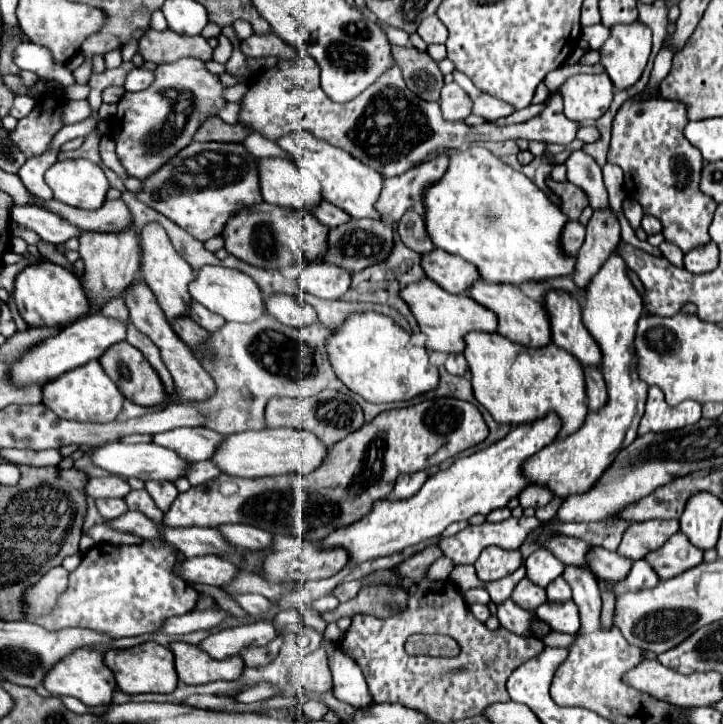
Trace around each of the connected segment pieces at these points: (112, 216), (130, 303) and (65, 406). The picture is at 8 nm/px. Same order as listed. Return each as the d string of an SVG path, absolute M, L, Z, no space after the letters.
M37 199L37 203L41 203L43 209L57 213L59 217L67 219L71 225L79 227L79 229L87 229L87 231L123 231L133 223L131 211L127 209L127 205L123 203L123 199L115 199L115 201L105 201L103 207L95 209L95 211L81 211L77 207L69 207L57 199Z
M137 281L137 283L131 283L131 287L127 287L123 291L123 297L125 297L125 303L129 307L129 319L131 323L141 331L145 333L161 351L161 359L163 363L167 365L169 373L173 375L173 381L175 381L175 389L179 391L179 395L183 399L207 399L209 395L213 395L215 391L215 383L213 379L207 375L207 371L201 367L201 363L195 359L195 355L191 353L191 349L175 335L175 331L169 327L159 303L155 301L155 295L151 293L151 289L143 283L143 281Z
M89 361L87 365L77 367L65 375L53 379L49 385L45 385L41 403L63 419L89 421L89 423L109 423L119 415L123 401L125 401L125 397L121 395L117 385L109 379L109 375L105 375L99 361Z

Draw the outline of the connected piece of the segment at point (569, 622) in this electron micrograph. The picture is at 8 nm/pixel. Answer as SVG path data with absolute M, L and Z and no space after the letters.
M573 599L563 601L563 603L543 603L541 607L535 609L535 613L551 625L553 631L561 633L577 633L581 629L581 617L579 617L579 607L573 603Z

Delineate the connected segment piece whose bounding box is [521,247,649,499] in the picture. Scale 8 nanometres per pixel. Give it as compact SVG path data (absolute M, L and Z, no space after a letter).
M615 247L599 273L589 281L585 295L587 303L583 309L583 323L603 353L601 371L609 387L609 403L601 411L589 413L583 427L573 435L543 447L533 457L525 459L521 467L523 475L531 479L533 485L547 487L555 497L561 499L587 491L599 479L601 471L605 471L605 467L609 467L609 463L615 459L615 453L637 437L637 427L643 417L649 387L639 381L633 355L633 335L637 329L637 319L643 313L643 303L639 291L631 283L627 269L629 267L625 259L617 253Z

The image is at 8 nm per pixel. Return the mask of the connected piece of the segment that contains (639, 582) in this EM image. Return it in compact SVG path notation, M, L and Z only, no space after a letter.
M633 561L631 571L625 575L623 581L611 581L611 579L597 579L601 591L613 591L615 597L623 595L625 591L643 591L653 589L659 583L657 573L649 567L645 561Z

